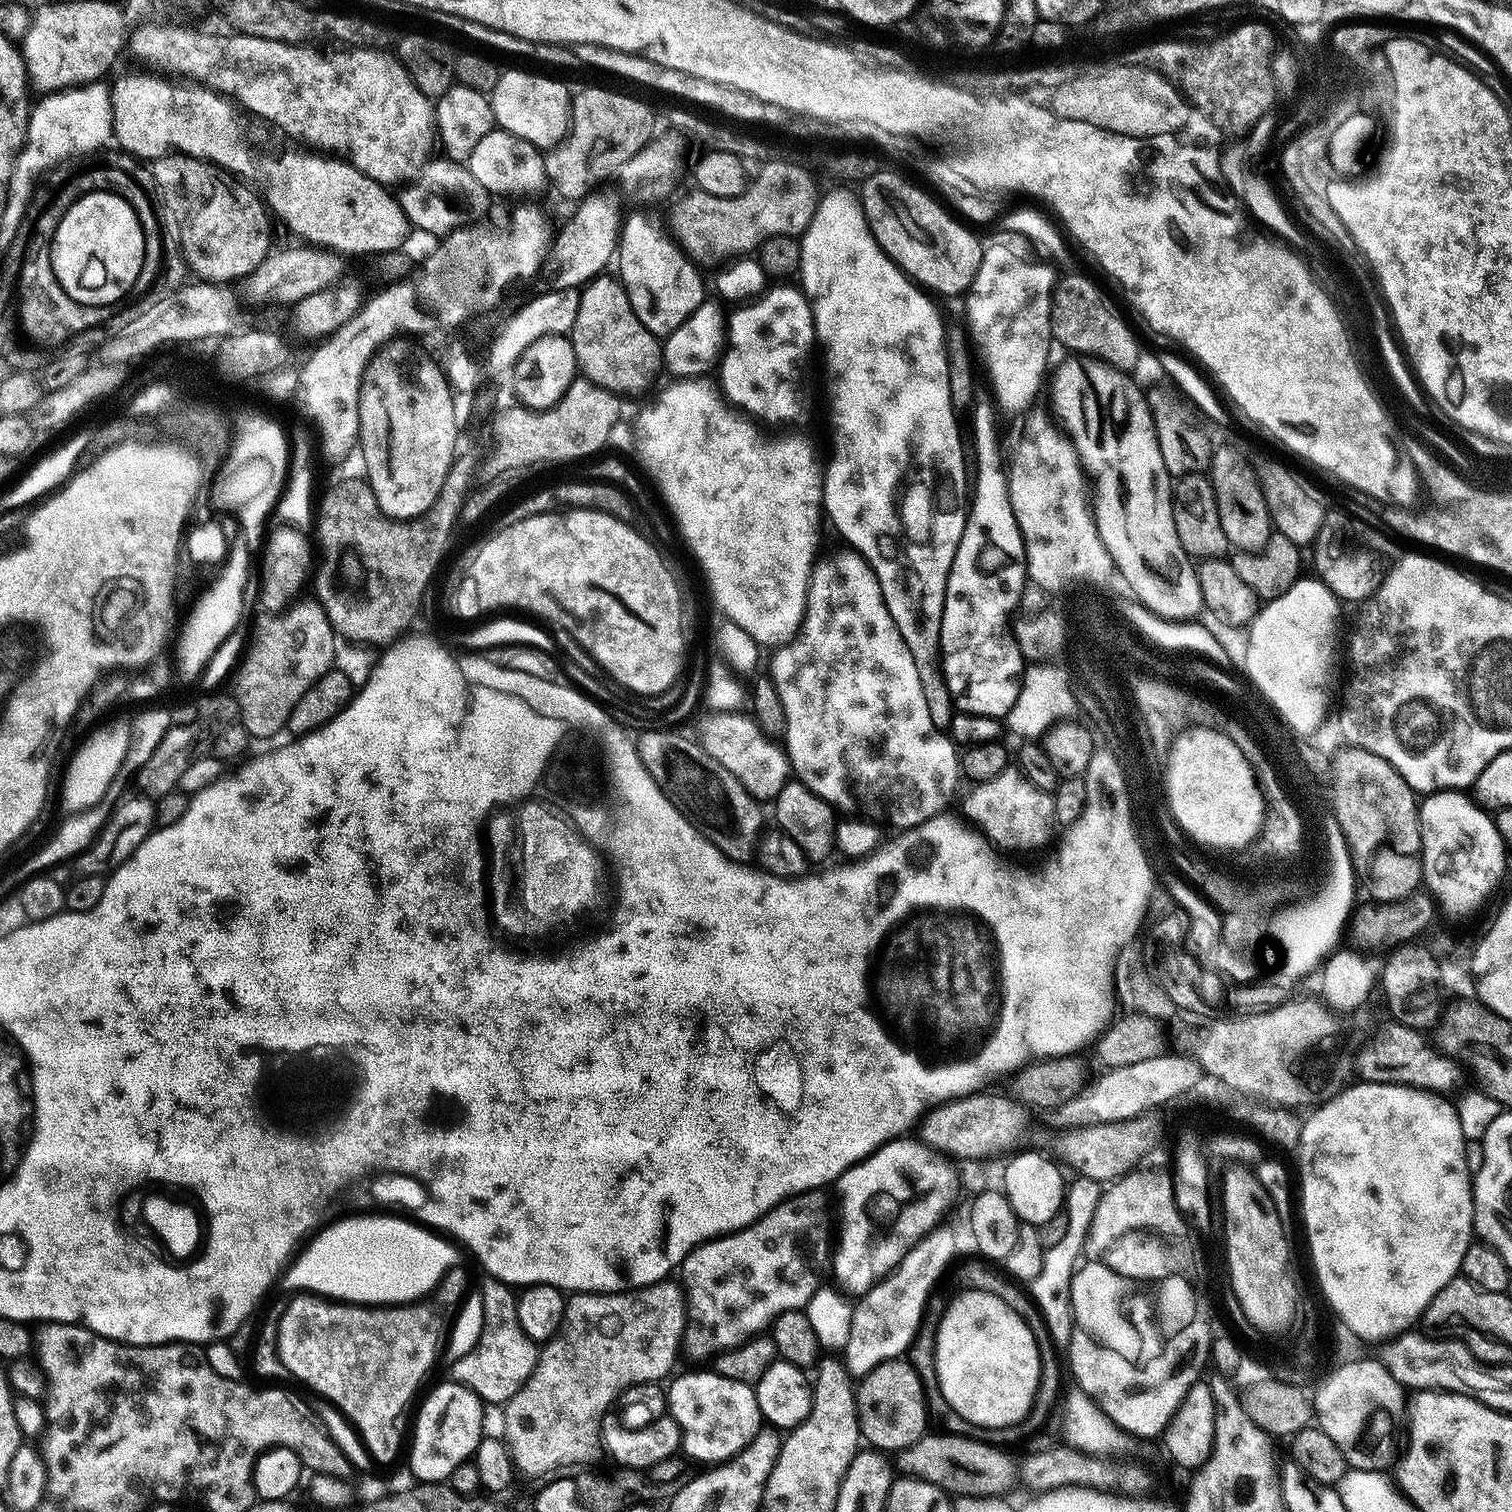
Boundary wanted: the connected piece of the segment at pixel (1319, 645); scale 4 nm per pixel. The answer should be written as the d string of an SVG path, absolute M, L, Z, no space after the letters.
M1319 578L1311 579L1296 580L1280 597L1269 599L1257 611L1255 619L1246 628L1249 649L1243 668L1247 679L1256 676L1256 684L1260 684L1263 692L1268 692L1271 700L1276 700L1276 708L1280 708L1280 712L1304 732L1316 728L1316 720L1320 720L1324 712L1324 693L1330 690L1328 675L1332 672L1332 655L1336 652L1336 623L1340 620L1342 608L1341 601Z

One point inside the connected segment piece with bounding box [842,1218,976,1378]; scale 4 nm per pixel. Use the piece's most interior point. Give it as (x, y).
(885, 1320)

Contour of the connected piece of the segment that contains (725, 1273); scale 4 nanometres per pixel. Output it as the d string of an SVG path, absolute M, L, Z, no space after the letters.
M813 1190L811 1192L800 1192L796 1196L790 1196L783 1200L778 1206L774 1206L760 1220L755 1220L750 1226L742 1230L732 1232L728 1236L719 1236L717 1240L709 1240L707 1244L699 1246L680 1263L678 1269L678 1280L684 1290L684 1307L686 1309L686 1323L684 1326L684 1339L682 1341L683 1355L688 1355L692 1360L704 1360L715 1358L722 1352L729 1352L731 1348L737 1348L738 1345L751 1340L753 1336L767 1333L771 1329L775 1320L786 1311L798 1311L805 1309L810 1302L813 1294L821 1287L820 1271L827 1269L830 1264L830 1244L828 1248L828 1239L834 1236L834 1212L828 1209L827 1191Z

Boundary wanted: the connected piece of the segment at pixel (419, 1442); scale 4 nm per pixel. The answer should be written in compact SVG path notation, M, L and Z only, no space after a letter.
M455 1382L440 1384L424 1400L416 1416L416 1433L412 1436L412 1453L408 1464L417 1481L434 1484L447 1481L462 1463L471 1461L476 1448L486 1435L484 1429L484 1401L466 1386Z

